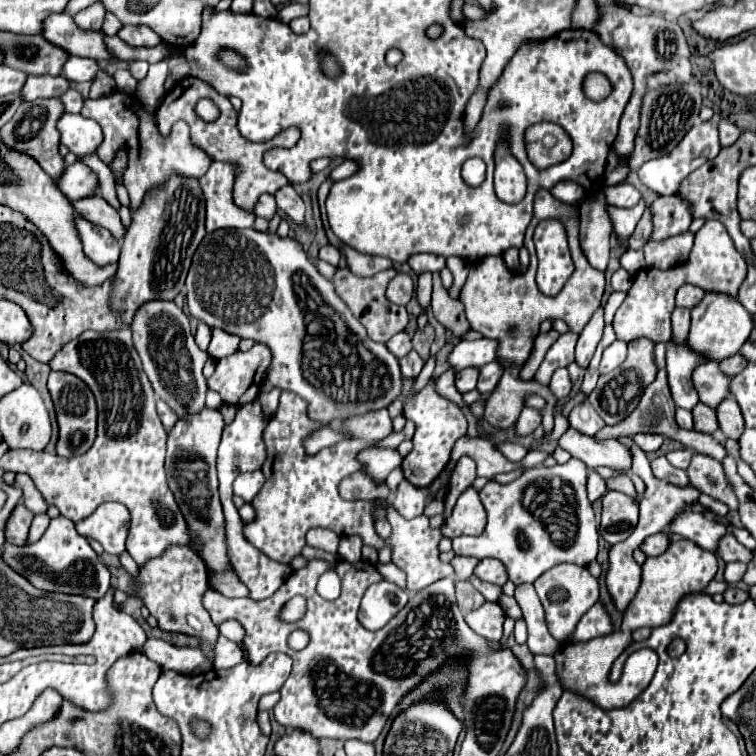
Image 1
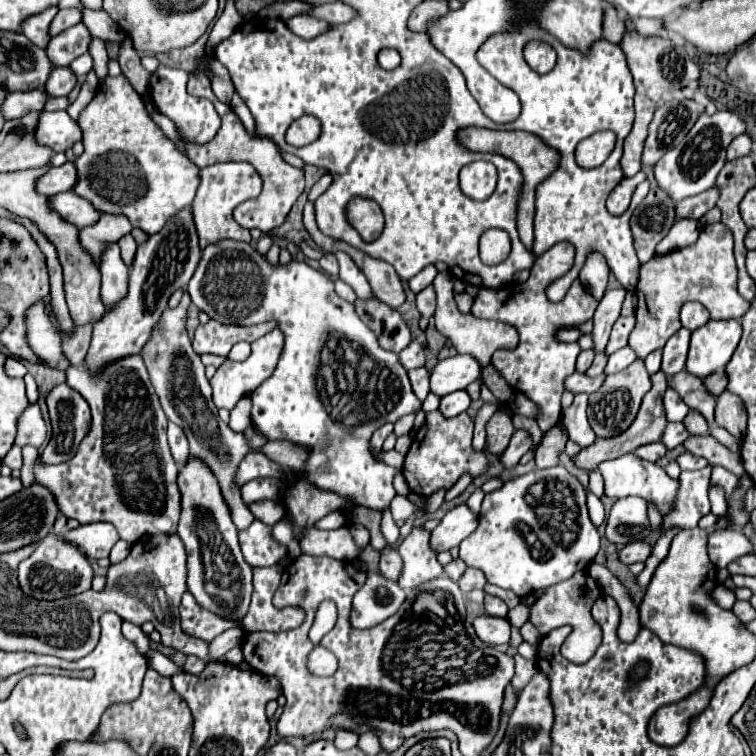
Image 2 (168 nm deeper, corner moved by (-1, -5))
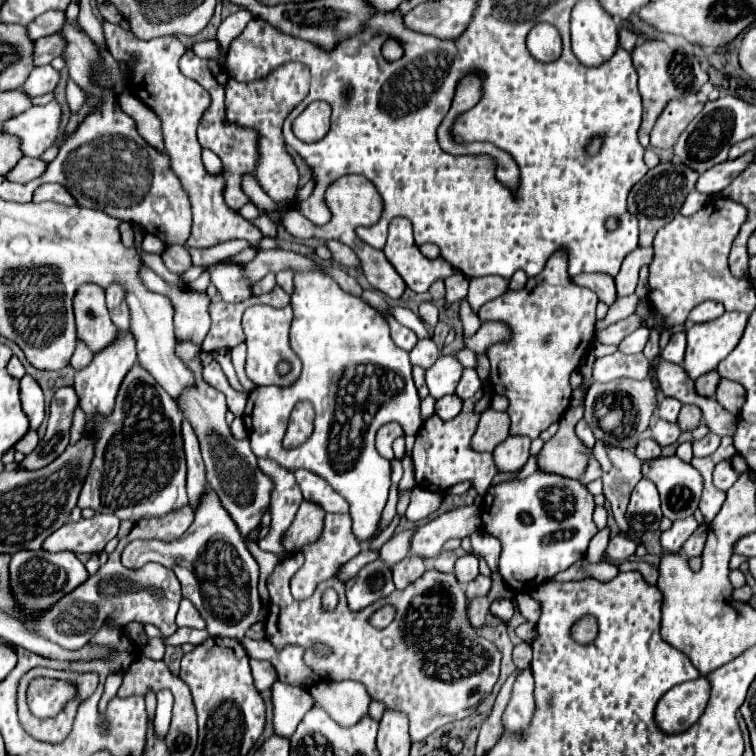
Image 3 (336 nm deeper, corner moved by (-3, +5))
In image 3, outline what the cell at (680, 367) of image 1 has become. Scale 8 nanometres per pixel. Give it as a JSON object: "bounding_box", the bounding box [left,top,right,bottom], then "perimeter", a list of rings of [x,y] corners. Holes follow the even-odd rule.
{"bounding_box":[658,396,682,422],"perimeter":[[[662,396],[662,398],[660,398],[660,406],[658,406],[658,416],[660,416],[662,420],[676,422],[680,408],[682,408],[682,404],[680,404],[678,400],[672,400],[670,396]]]}

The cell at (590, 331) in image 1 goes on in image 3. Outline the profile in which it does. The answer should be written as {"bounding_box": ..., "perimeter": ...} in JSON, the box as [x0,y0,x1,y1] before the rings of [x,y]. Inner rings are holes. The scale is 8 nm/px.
{"bounding_box":[614,248,652,298],"perimeter":[[[636,248],[626,256],[618,276],[614,278],[618,298],[634,294],[634,288],[638,284],[638,270],[644,264],[650,264],[650,260],[652,260],[652,248]]]}

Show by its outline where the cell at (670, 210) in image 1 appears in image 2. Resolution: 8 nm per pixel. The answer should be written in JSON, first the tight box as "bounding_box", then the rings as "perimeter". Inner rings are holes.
{"bounding_box":[676,186,720,220],"perimeter":[[[716,186],[704,190],[704,192],[696,194],[696,196],[688,196],[688,198],[684,198],[682,202],[676,204],[676,214],[678,214],[678,218],[686,218],[686,216],[688,216],[688,218],[696,218],[696,220],[698,220],[698,218],[702,218],[710,208],[716,206],[718,196],[720,196],[720,190],[718,190]]]}

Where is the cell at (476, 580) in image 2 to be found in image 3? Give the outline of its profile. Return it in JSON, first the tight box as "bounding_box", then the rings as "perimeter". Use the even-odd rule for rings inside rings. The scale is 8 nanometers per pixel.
{"bounding_box":[456,554,478,584],"perimeter":[[[466,554],[462,558],[458,558],[456,562],[456,578],[460,584],[468,584],[478,576],[478,558],[472,554]]]}

